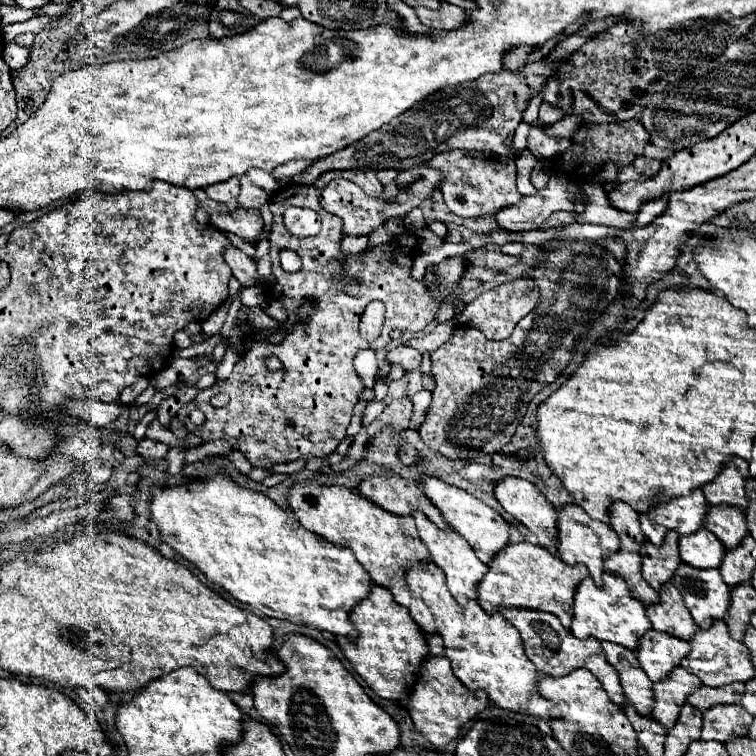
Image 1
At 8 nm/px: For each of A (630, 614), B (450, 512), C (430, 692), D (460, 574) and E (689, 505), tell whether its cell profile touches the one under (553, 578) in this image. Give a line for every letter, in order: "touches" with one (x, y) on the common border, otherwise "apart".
A: touches (573, 601)
B: touches (499, 551)
C: apart
D: touches (480, 581)
E: apart

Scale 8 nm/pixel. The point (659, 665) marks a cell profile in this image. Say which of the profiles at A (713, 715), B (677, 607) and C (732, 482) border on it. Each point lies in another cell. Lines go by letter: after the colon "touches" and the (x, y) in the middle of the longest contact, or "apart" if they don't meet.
A: apart
B: touches (670, 635)
C: apart

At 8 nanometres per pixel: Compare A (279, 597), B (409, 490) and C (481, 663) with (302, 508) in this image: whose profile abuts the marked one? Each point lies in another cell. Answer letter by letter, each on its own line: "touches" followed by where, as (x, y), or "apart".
A: touches (334, 545)
B: touches (382, 508)
C: touches (419, 595)

